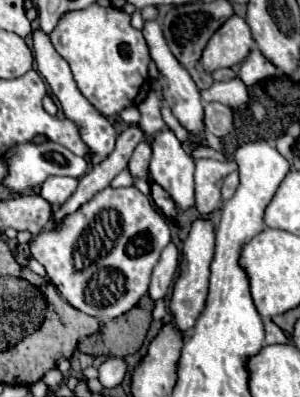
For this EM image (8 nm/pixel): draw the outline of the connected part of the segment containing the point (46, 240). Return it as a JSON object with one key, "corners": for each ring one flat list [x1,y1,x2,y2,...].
{"corners":[[107,187,67,217,61,229,35,237,31,255,47,269,69,305,105,321,127,313,147,293,151,271,169,241,169,227,149,197,131,187]]}

